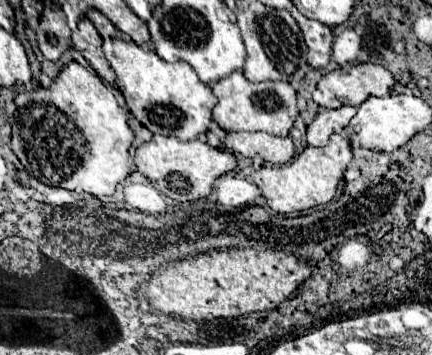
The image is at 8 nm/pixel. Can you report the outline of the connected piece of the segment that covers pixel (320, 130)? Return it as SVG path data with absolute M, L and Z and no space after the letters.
M342 106L336 110L320 110L312 124L306 128L310 146L326 146L332 134L344 134L350 118L356 114L354 106Z

